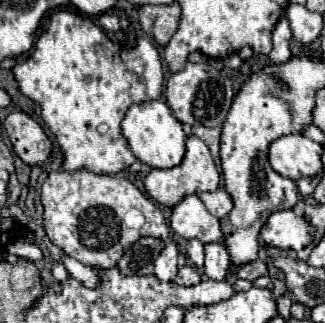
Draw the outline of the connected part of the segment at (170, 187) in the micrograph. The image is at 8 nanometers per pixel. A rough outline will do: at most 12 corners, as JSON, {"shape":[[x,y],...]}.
{"shape":[[197,136],[179,166],[151,170],[143,182],[173,208],[189,194],[219,188],[209,148]]}

